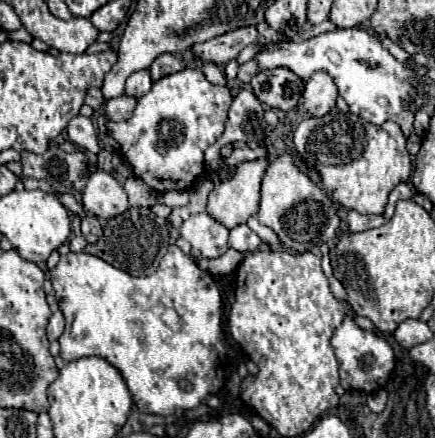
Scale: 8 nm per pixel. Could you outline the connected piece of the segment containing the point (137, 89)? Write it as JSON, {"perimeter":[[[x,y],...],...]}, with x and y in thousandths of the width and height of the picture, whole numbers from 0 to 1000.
{"perimeter":[[[315,160],[306,164],[292,187],[287,187],[287,215],[301,224],[324,224],[329,215],[338,215],[347,205],[347,174],[343,160]]]}

